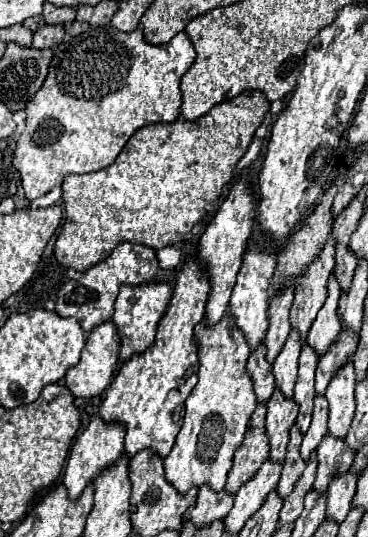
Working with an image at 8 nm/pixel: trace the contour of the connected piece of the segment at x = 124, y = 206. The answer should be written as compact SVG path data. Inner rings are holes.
M245 90L237 98L213 106L199 120L189 122L179 118L173 124L143 126L129 138L117 156L117 162L113 162L109 168L81 176L67 176L61 184L67 218L53 250L57 262L85 272L87 268L105 260L105 256L119 242L135 242L153 250L181 242L183 236L189 234L197 222L201 222L205 216L205 206L213 204L221 196L223 186L231 180L237 162L247 152L247 146L267 112L269 100L265 94L259 90Z

